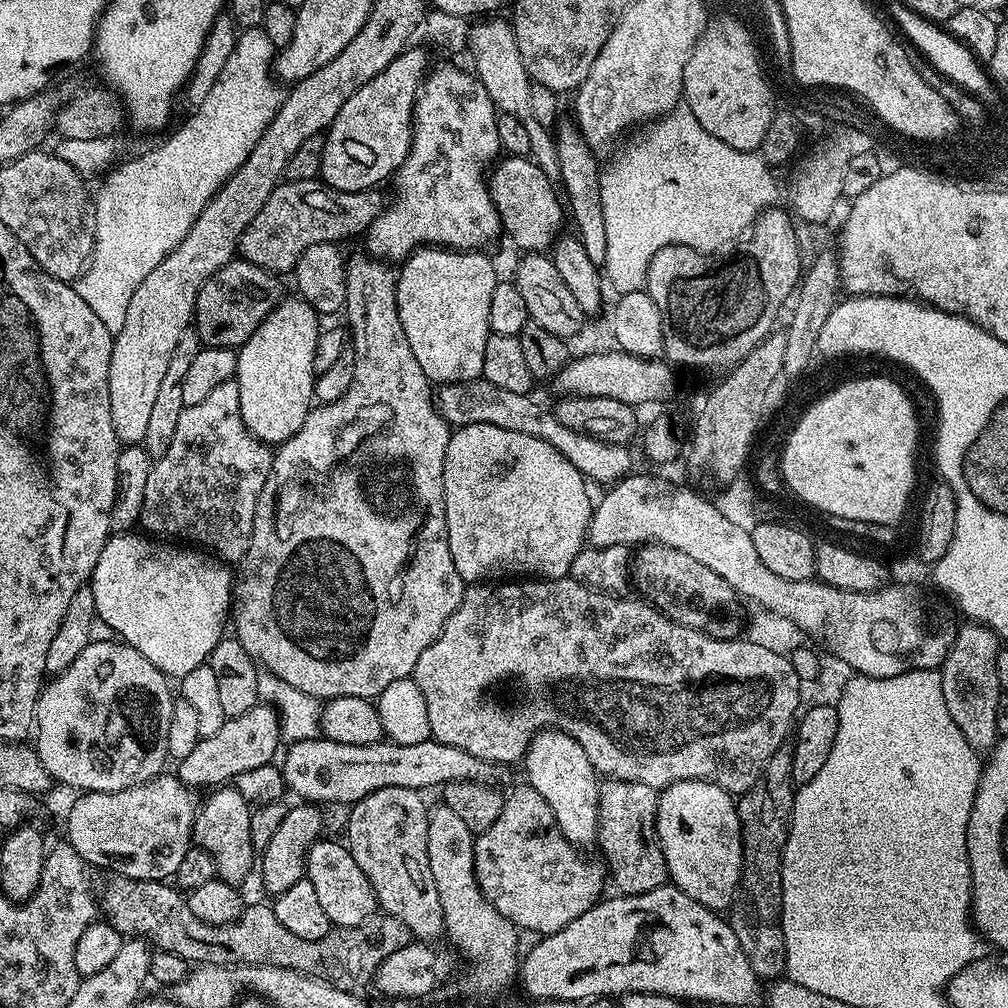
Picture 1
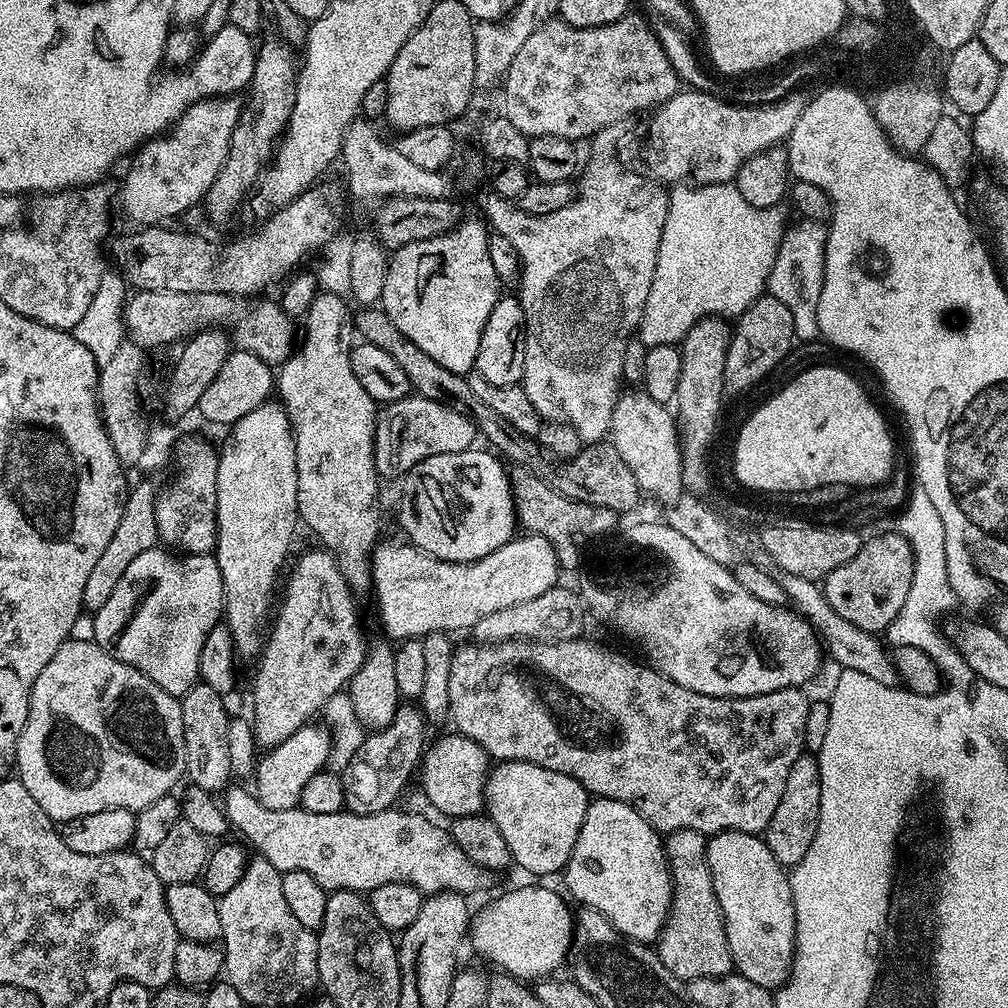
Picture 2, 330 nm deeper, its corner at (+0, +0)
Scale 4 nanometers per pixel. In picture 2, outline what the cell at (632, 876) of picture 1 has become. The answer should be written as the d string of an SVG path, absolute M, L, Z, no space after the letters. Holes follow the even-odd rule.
M674 830L663 837L663 842L672 875L672 909L668 911L666 922L655 941L655 954L662 966L666 966L666 970L681 982L727 976L734 965L730 942L726 942L722 910L710 878L708 840L698 830Z

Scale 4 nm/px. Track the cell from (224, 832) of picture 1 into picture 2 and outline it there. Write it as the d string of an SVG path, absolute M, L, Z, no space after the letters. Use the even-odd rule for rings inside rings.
M202 682L194 685L180 700L186 742L186 776L193 785L211 794L223 793L233 779L227 737L230 713L224 700L225 697L214 690L214 686Z

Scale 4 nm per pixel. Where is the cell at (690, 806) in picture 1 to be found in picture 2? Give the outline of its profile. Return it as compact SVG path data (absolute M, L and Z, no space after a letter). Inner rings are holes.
M719 832L711 837L708 840L708 865L735 971L763 988L775 990L782 987L788 982L792 955L796 953L796 911L789 873L776 861L767 842L755 832Z

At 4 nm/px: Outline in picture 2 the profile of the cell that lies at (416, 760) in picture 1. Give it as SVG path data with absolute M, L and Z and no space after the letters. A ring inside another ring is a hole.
M501 760L488 773L484 787L486 815L502 830L506 846L512 852L512 864L536 876L563 873L578 830L590 803L590 794L574 778L534 766L525 760Z

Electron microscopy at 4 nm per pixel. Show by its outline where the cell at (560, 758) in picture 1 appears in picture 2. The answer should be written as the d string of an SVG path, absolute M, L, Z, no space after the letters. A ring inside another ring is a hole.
M596 798L589 803L586 818L582 818L582 826L578 830L578 842L574 842L574 850L570 854L567 866L564 867L562 879L564 879L565 886L568 887L569 893L567 892L567 895L573 901L576 899L577 905L598 910L619 930L625 940L635 940L638 944L651 945L659 937L662 926L668 917L668 911L672 909L672 875L668 869L668 859L664 853L664 842L661 833L652 828L650 822L646 822L646 818L642 818L642 814L638 814L638 810L634 810L626 802Z

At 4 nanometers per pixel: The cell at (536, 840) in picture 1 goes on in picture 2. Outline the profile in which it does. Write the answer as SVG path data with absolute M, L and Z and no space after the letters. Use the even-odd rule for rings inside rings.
M235 786L223 793L222 807L229 825L245 836L243 839L251 845L255 855L270 862L281 873L302 870L310 874L310 878L314 878L314 882L321 884L329 893L347 890L367 894L383 884L402 882L413 884L425 894L447 891L469 894L468 892L478 891L484 884L485 869L470 862L470 858L462 854L460 847L445 829L443 832L438 825L431 824L426 817L419 816L416 812L389 810L356 816L347 810L334 814L310 814L299 806L290 810L270 810L270 806L262 806L255 791L248 789L247 792L246 789Z

